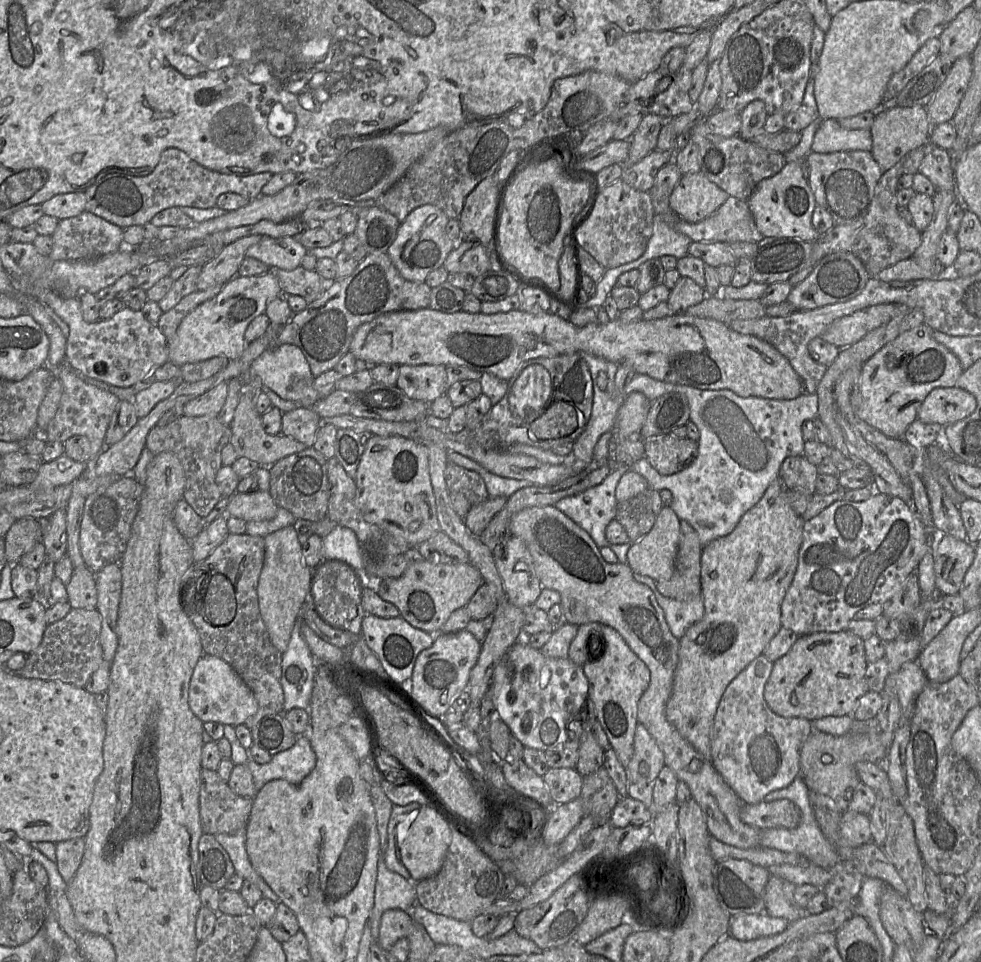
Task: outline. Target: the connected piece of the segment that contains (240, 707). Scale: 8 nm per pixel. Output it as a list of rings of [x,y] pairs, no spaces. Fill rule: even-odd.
[[[205,654],[193,670],[188,689],[188,704],[203,723],[212,721],[234,727],[245,724],[258,708],[253,692],[235,670],[223,659]]]

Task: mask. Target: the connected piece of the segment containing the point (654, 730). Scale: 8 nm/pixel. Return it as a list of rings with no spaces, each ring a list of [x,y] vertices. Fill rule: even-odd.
[[[555,505],[535,506],[519,511],[511,519],[510,530],[512,536],[520,538],[530,552],[542,587],[555,590],[560,594],[563,622],[576,626],[597,622],[612,627],[649,668],[650,683],[638,702],[638,723],[643,724],[657,741],[664,753],[665,765],[673,770],[679,781],[682,780],[688,784],[692,798],[700,805],[706,817],[710,835],[720,842],[740,849],[758,847],[762,831],[742,821],[740,812],[743,803],[736,792],[718,773],[712,761],[700,754],[666,718],[665,709],[672,692],[678,665],[680,640],[671,633],[664,612],[652,590],[635,580],[634,572],[627,563],[606,562],[591,536]]]

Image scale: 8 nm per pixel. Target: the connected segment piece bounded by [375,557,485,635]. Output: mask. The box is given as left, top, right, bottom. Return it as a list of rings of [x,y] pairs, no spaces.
[[[414,557],[402,576],[378,580],[375,590],[384,601],[394,604],[410,625],[435,635],[455,610],[467,606],[484,583],[481,573],[471,563],[432,563]]]

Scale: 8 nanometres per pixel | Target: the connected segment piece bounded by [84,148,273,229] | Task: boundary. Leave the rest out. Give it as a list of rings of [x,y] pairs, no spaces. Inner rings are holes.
[[[167,148],[161,153],[159,163],[147,175],[109,173],[96,180],[84,192],[86,210],[103,219],[127,228],[145,225],[160,211],[170,207],[216,207],[217,198],[226,192],[247,197],[250,200],[262,195],[261,191],[273,174],[261,172],[253,175],[229,175],[205,168],[177,148]]]

